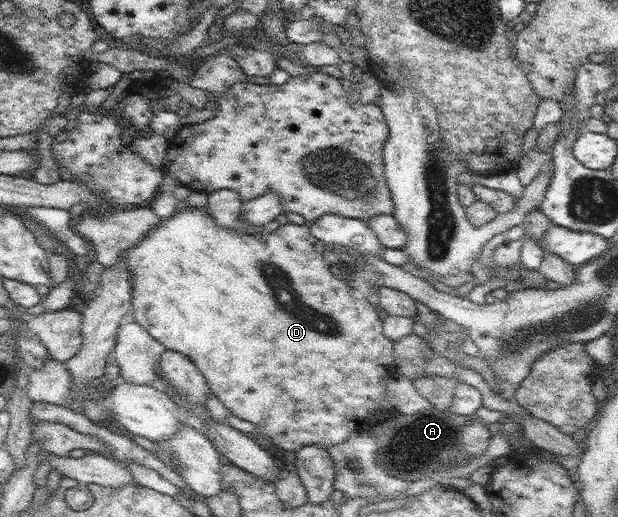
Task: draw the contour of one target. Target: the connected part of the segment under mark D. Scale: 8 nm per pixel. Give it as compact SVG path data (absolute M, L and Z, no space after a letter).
M184 203L169 218L163 218L139 244L121 252L130 268L131 312L134 321L145 327L145 330L166 349L188 356L206 378L212 393L217 395L230 414L255 424L260 434L269 438L277 449L282 448L295 453L309 444L316 444L319 448L325 449L341 444L352 432L361 430L358 428L361 428L366 420L375 418L377 410L385 412L385 407L391 407L385 404L385 396L388 380L395 371L393 352L395 342L384 335L383 322L372 306L369 294L363 288L355 288L350 279L344 280L332 272L323 259L324 250L325 243L314 237L306 224L279 225L275 231L265 236L239 234L217 224L206 208L190 207Z

